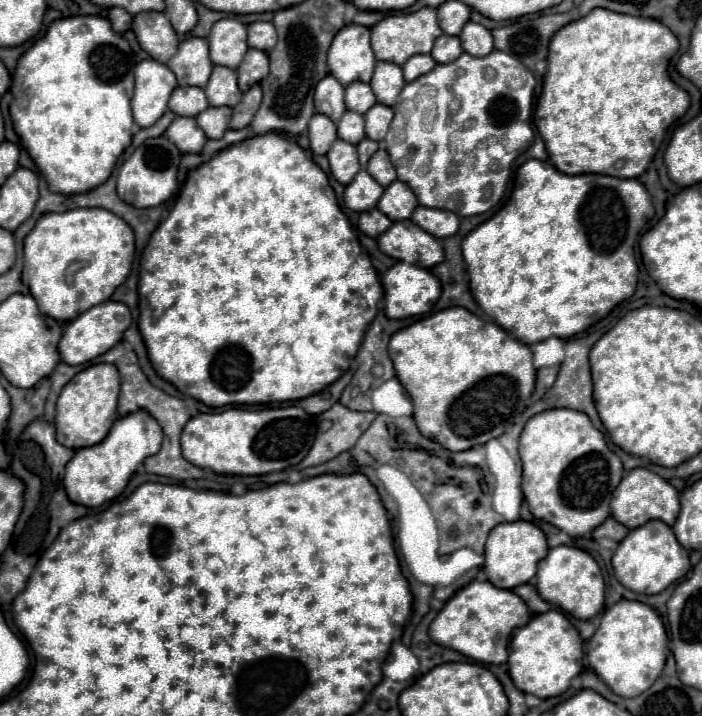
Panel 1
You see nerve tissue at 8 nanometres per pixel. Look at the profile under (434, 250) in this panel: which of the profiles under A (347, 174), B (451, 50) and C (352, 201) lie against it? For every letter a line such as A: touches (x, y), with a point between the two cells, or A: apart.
A: apart
B: apart
C: apart

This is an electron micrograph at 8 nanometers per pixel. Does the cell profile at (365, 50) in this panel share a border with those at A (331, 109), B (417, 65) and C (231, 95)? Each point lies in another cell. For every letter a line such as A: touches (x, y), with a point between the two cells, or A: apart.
A: touches (337, 79)
B: apart
C: apart

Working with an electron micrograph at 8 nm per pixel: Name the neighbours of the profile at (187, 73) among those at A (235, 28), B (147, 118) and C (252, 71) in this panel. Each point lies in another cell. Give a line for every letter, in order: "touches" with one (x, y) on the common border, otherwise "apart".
A: touches (208, 52)
B: touches (173, 73)
C: apart

